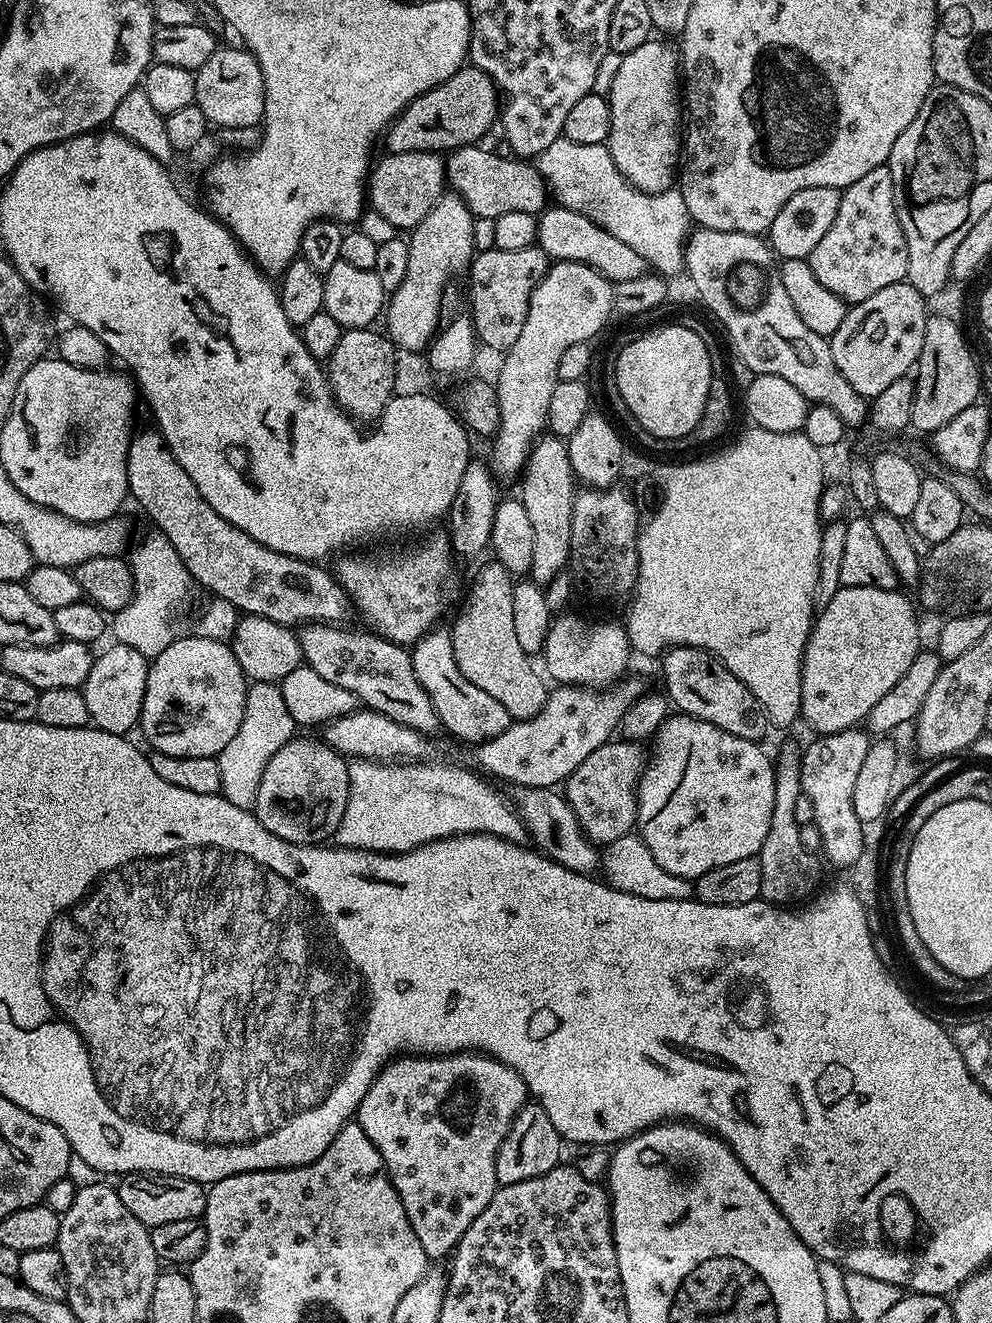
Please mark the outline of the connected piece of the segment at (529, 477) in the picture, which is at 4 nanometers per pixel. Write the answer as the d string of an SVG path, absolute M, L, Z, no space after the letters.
M541 435L532 445L532 453L523 466L519 480L518 499L522 506L526 506L526 514L530 517L534 533L534 558L530 558L530 570L527 575L534 583L543 586L550 582L550 578L554 578L554 574L565 571L572 559L570 522L578 481L570 466L567 443L558 436Z

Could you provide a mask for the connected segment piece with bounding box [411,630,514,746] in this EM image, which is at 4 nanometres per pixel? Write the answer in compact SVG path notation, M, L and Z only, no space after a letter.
M433 630L423 636L411 649L411 653L414 674L418 674L422 690L430 694L430 702L434 702L434 710L438 714L443 731L465 740L469 746L483 744L490 738L498 738L498 734L505 732L514 723L514 719L501 702L478 689L462 674L454 658L451 635L447 631L440 631Z

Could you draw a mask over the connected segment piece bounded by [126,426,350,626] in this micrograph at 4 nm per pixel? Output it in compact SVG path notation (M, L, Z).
M149 426L135 433L128 447L126 458L126 478L128 479L128 495L136 504L152 519L151 527L162 535L178 550L178 558L186 566L193 581L200 584L217 600L225 600L235 606L237 613L249 616L261 616L270 618L270 622L287 624L289 626L303 626L309 622L313 624L339 625L350 613L350 601L344 592L339 580L331 571L328 572L319 563L310 560L299 560L286 554L278 554L262 542L254 542L250 534L238 530L202 494L198 494L198 486L182 466L178 466L178 458L170 450L165 442L164 435L155 427Z

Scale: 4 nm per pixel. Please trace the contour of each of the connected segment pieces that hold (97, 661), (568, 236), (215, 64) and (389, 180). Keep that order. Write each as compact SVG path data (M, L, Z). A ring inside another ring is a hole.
M116 642L113 648L97 655L90 666L90 674L85 678L82 691L86 698L86 710L90 710L90 721L95 727L115 736L128 734L137 727L142 710L142 698L146 694L149 657L138 654L130 646Z
M561 206L545 207L536 222L536 244L548 255L549 261L565 260L585 264L595 272L600 272L613 284L627 282L630 278L645 275L646 272L642 256L633 251L633 247L626 246L625 242L620 242L602 226L596 225L590 218L574 209Z
M243 46L237 48L217 47L206 63L196 71L196 105L206 114L209 125L220 128L252 128L261 123L264 118L264 79L262 70L252 53Z
M393 152L375 161L366 181L366 200L388 224L411 230L434 210L446 192L446 160L435 152Z

